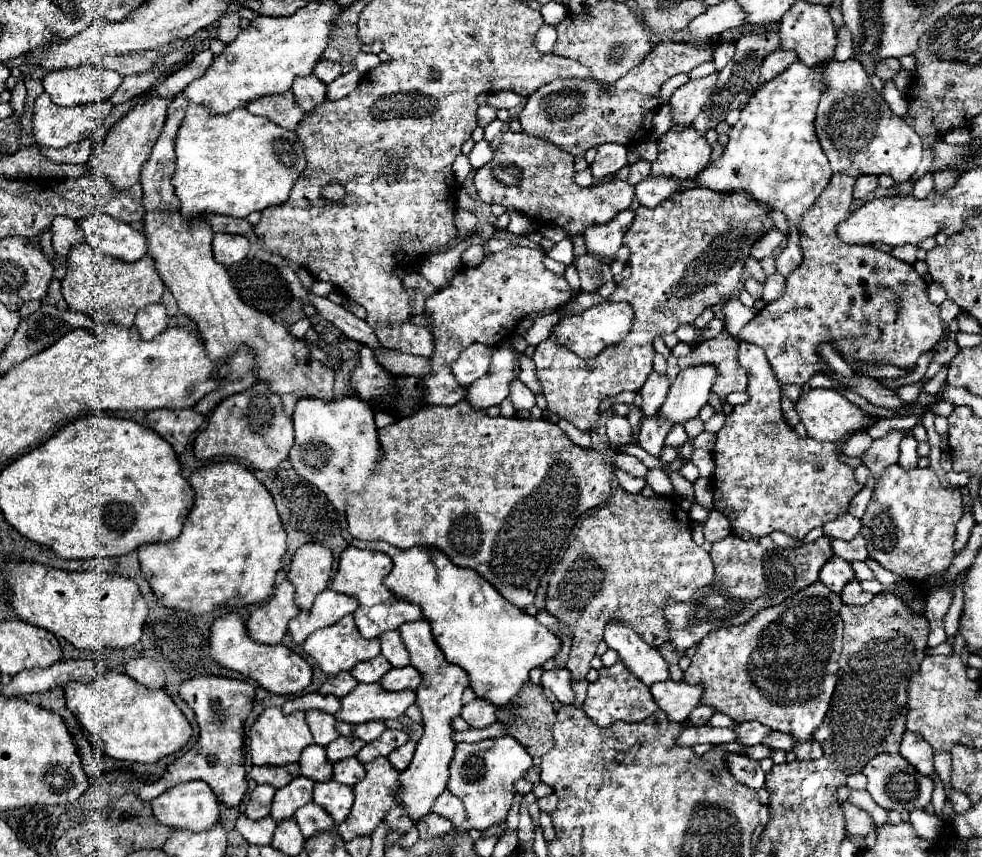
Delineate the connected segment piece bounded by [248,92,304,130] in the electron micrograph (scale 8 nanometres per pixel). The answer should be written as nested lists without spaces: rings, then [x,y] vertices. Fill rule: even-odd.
[[[292,92],[286,94],[268,94],[266,98],[258,98],[258,102],[250,102],[248,110],[258,116],[266,116],[272,122],[280,124],[286,130],[294,130],[298,122],[304,118],[304,112],[292,98]]]

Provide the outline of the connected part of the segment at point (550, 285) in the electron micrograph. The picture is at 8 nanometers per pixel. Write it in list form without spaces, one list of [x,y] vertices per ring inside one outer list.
[[[526,246],[490,254],[480,266],[462,268],[446,288],[436,290],[426,300],[424,316],[428,316],[430,332],[434,336],[434,352],[428,360],[430,374],[422,378],[428,404],[456,404],[464,400],[466,386],[454,378],[452,364],[466,346],[474,342],[496,346],[512,336],[524,316],[560,308],[574,296],[564,276],[556,276],[544,268],[544,256],[546,252],[542,248]]]

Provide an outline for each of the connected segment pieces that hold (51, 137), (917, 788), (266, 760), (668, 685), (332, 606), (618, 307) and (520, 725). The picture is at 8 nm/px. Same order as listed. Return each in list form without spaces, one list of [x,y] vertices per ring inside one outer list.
[[[44,92],[34,102],[34,114],[32,114],[34,140],[40,146],[52,146],[52,148],[64,148],[74,142],[80,142],[80,140],[88,138],[88,134],[96,126],[102,124],[102,120],[112,112],[112,108],[114,106],[110,102],[94,102],[94,104],[80,104],[80,106],[72,106],[72,108],[62,108],[62,106],[56,106]]]
[[[880,754],[876,758],[872,758],[862,774],[866,774],[868,778],[868,792],[874,798],[874,802],[884,808],[886,812],[896,810],[896,812],[912,812],[912,810],[924,810],[926,804],[932,800],[932,790],[934,790],[934,782],[930,778],[926,778],[924,774],[918,774],[918,770],[914,770],[914,766],[910,766],[900,754],[890,756],[890,754]]]
[[[266,708],[258,720],[254,722],[252,730],[250,730],[250,756],[252,756],[252,764],[258,766],[284,766],[284,764],[292,764],[298,762],[300,752],[310,746],[312,734],[310,728],[306,724],[304,712],[294,712],[290,716],[284,716],[280,708]]]
[[[656,682],[650,686],[654,702],[672,722],[686,722],[690,712],[700,704],[702,686],[690,686],[686,682]]]
[[[330,588],[320,592],[314,600],[314,606],[310,610],[302,610],[290,624],[288,632],[294,640],[294,644],[302,644],[306,636],[312,632],[336,624],[342,616],[354,612],[358,608],[358,602],[352,596],[338,594]]]
[[[604,302],[582,314],[576,314],[572,318],[562,318],[554,326],[554,334],[574,354],[578,354],[582,358],[594,358],[602,348],[622,342],[632,328],[632,320],[634,320],[634,310],[628,302],[618,302],[618,304]]]
[[[530,680],[526,682],[526,686],[522,686],[522,690],[510,700],[510,704],[518,706],[518,718],[506,718],[506,706],[498,706],[496,708],[496,718],[498,722],[506,724],[506,734],[516,738],[530,756],[534,758],[542,758],[546,752],[552,750],[552,724],[556,722],[556,712],[552,708],[552,702],[546,700],[546,696],[542,694],[542,688],[532,684]]]

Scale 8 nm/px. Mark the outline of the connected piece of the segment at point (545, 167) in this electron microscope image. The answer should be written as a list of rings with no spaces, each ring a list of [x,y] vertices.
[[[508,130],[502,134],[494,158],[476,170],[474,186],[482,202],[514,208],[534,220],[552,220],[554,224],[562,226],[570,238],[582,234],[590,224],[604,224],[618,212],[630,208],[634,188],[626,182],[612,178],[610,182],[594,188],[580,188],[574,182],[574,174],[574,158],[570,154],[542,138],[534,138],[522,132],[514,134]]]

